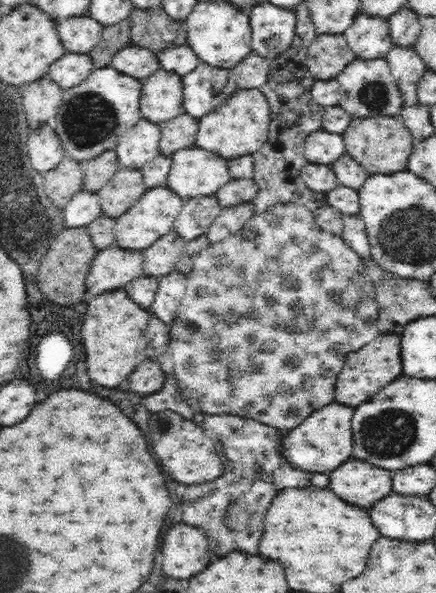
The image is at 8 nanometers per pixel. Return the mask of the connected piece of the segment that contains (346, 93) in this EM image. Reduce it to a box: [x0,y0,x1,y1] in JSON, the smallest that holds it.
[337,58,403,118]

